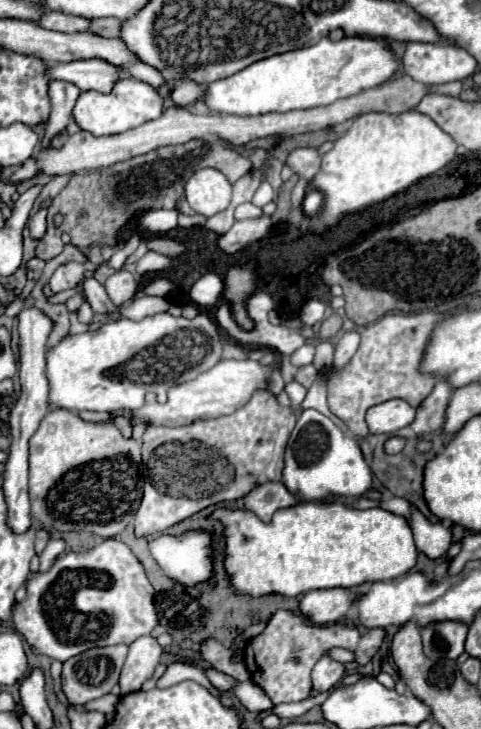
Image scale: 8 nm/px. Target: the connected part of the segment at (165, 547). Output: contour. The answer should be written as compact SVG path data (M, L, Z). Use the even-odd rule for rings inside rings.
M190 531L180 537L160 535L150 541L150 551L164 573L184 585L196 585L212 577L210 533Z

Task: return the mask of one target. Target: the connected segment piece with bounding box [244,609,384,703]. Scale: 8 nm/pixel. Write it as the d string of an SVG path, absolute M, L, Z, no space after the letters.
M280 609L270 617L266 629L246 643L244 663L250 673L250 679L256 685L260 685L264 693L268 693L272 703L296 703L312 697L312 669L334 647L344 647L354 651L356 657L363 657L363 664L359 665L364 666L378 651L382 637L384 637L383 628L368 631L368 635L362 637L358 629L348 623L316 625L310 623L300 613Z

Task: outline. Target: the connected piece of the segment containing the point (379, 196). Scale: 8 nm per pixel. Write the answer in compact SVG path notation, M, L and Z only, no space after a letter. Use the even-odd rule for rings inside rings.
M418 111L398 113L396 117L390 113L356 117L350 129L336 139L334 149L324 153L322 173L314 177L314 187L326 197L324 213L338 219L406 191L418 179L446 167L456 157L456 147L456 141L448 133Z

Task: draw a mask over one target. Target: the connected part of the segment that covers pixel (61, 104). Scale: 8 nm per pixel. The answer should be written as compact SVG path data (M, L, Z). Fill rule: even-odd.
M50 81L50 99L52 99L52 113L48 119L48 129L42 139L42 147L50 143L56 133L64 133L68 121L72 119L72 107L80 95L76 85L68 85L68 81Z

